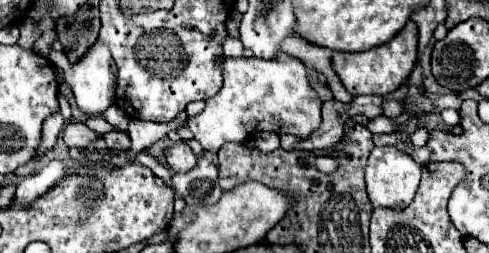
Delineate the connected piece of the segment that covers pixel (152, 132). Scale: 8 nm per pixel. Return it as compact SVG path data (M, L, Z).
M186 111L181 112L181 117L177 121L169 123L156 123L133 118L128 125L128 135L131 139L130 149L127 151L130 161L134 161L135 156L143 149L149 148L159 139L165 137L172 129L181 126L181 121L187 119Z

